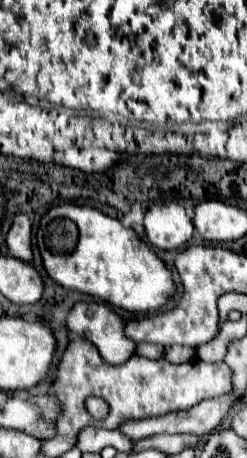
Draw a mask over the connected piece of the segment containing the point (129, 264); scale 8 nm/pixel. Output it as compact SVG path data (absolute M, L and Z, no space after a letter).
M75 204L51 208L43 222L55 218L69 218L79 228L79 242L69 254L51 254L39 246L43 266L55 284L63 286L65 290L95 296L105 304L123 308L127 312L153 312L171 298L175 284L169 270L165 268L163 260L143 240L139 240L131 228L125 228L119 220L95 208Z

